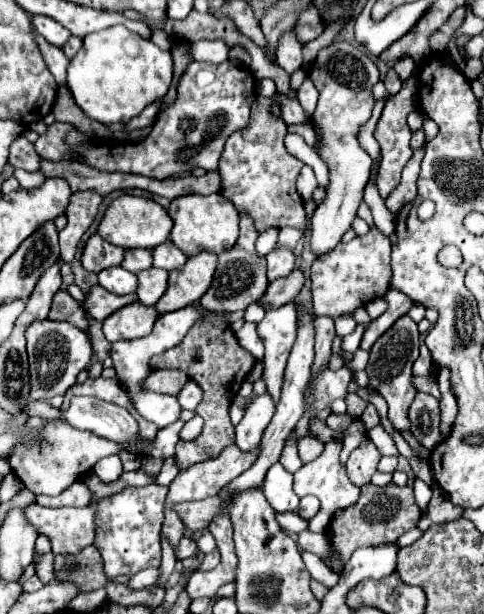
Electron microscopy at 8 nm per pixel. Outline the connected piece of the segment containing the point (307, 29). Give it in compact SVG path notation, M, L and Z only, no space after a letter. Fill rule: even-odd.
M307 6L305 10L301 10L299 18L293 26L293 32L301 44L307 44L307 42L315 40L317 36L321 36L323 24L321 24L321 16L317 16L317 8Z

